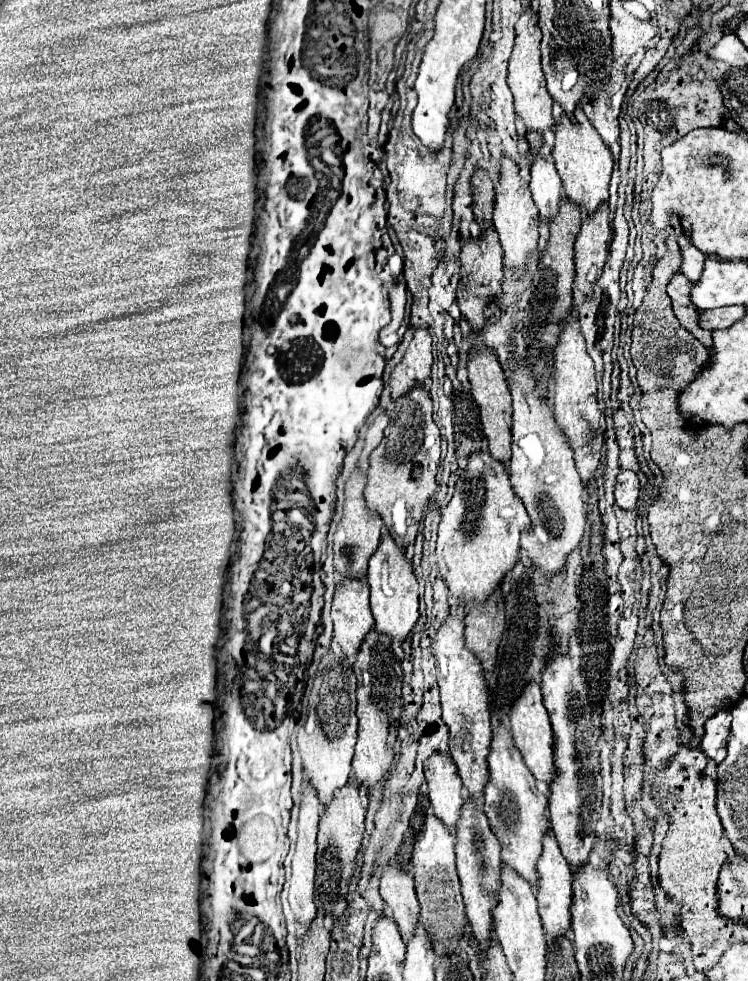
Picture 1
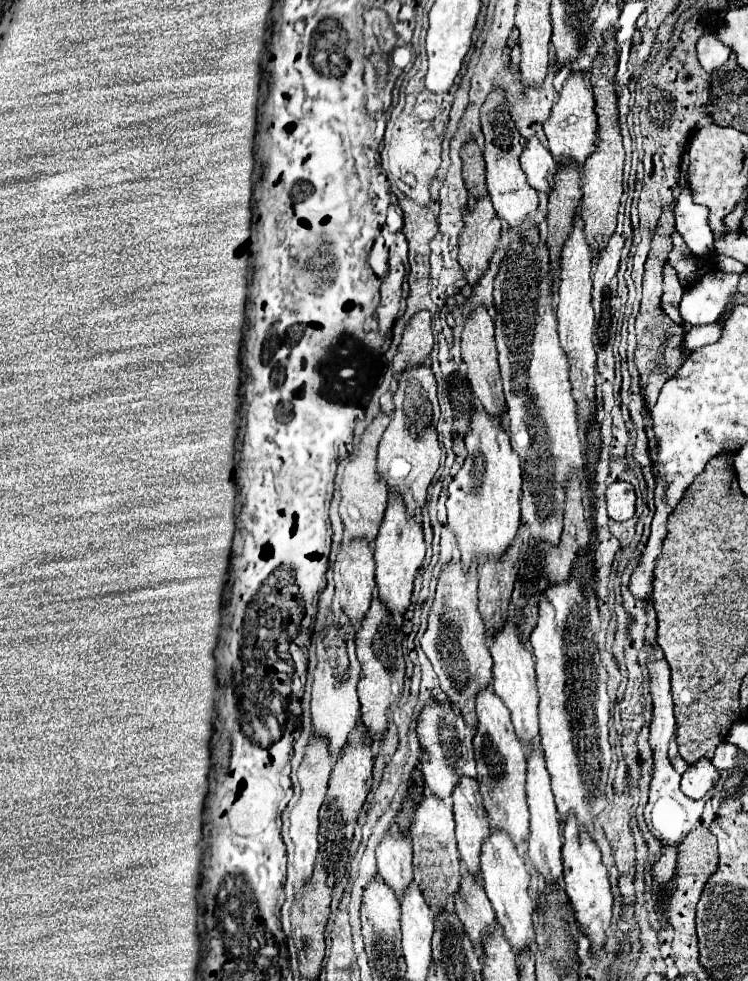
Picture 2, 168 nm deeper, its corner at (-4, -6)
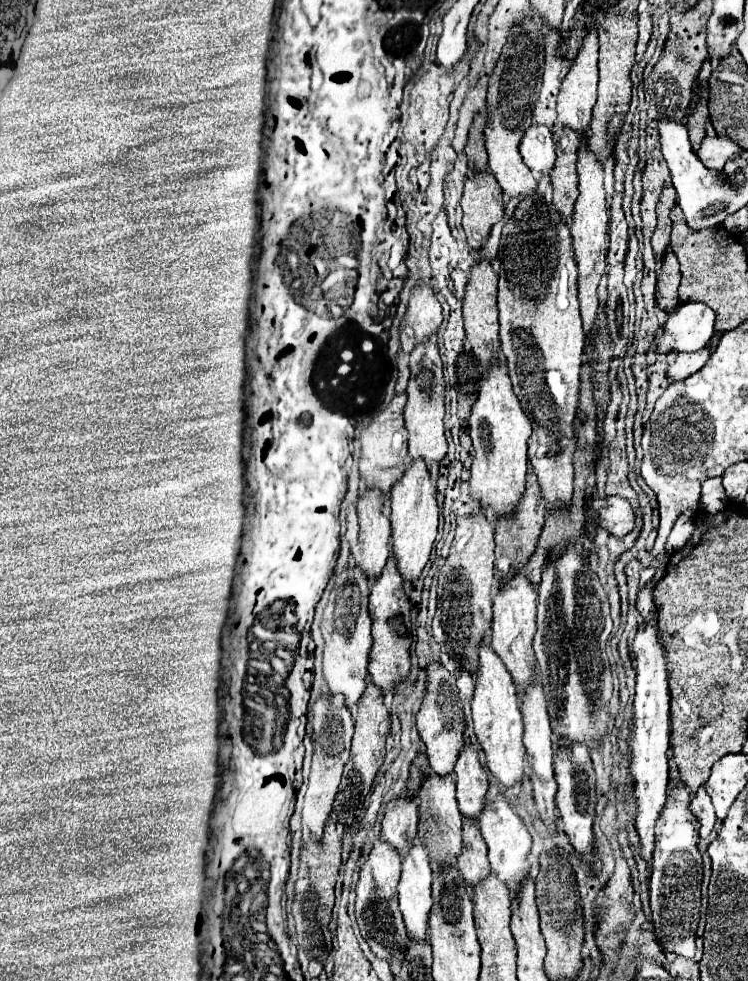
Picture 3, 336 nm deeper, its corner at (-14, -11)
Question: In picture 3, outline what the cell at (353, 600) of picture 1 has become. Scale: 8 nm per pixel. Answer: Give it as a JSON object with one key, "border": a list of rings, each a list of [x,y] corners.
{"border":[[[363,491],[357,501],[359,515],[359,539],[351,547],[351,567],[361,569],[369,583],[375,583],[391,553],[391,523],[387,511],[379,507],[379,495],[375,491]]]}

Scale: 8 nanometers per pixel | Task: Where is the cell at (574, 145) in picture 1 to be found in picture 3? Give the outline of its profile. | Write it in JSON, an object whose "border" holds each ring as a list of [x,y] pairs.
{"border":[[[589,31],[589,35],[583,41],[583,47],[581,47],[577,59],[573,61],[567,77],[563,79],[559,95],[557,95],[559,121],[563,123],[563,127],[569,127],[569,129],[573,129],[573,131],[577,131],[581,135],[585,135],[585,131],[587,131],[587,127],[591,123],[591,111],[593,111],[593,105],[595,105],[595,99],[597,99],[597,83],[599,83],[597,49],[599,49],[597,33]]]}

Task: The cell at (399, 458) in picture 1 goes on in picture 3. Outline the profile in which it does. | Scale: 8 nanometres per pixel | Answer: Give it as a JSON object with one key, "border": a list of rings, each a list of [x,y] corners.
{"border":[[[435,339],[421,343],[419,349],[411,353],[411,379],[407,385],[407,403],[403,409],[405,429],[409,433],[409,461],[423,459],[429,473],[435,473],[447,455],[447,439],[445,439],[445,381],[441,357],[435,345]]]}

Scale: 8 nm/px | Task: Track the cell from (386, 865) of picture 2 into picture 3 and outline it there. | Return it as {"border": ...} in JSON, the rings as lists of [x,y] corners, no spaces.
{"border":[[[403,797],[393,799],[385,809],[381,835],[391,847],[395,847],[399,857],[405,859],[417,837],[417,803]]]}

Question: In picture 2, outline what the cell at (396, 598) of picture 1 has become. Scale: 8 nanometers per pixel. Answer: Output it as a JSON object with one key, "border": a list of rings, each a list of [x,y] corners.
{"border":[[[389,494],[385,518],[381,522],[379,534],[375,538],[375,562],[377,562],[377,588],[379,598],[391,612],[405,612],[411,604],[413,580],[419,572],[419,566],[425,558],[425,536],[423,526],[417,516],[405,514],[405,502],[401,502],[401,494]]]}

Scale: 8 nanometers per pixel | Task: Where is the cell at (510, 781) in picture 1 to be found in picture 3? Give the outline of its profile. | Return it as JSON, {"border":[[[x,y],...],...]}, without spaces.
{"border":[[[483,643],[479,655],[481,667],[477,675],[475,695],[471,701],[475,735],[481,751],[485,753],[485,767],[497,777],[505,787],[517,787],[525,779],[525,745],[523,745],[523,719],[519,711],[519,701],[515,695],[515,687],[511,683],[511,675],[503,667],[503,661],[491,651],[489,643]]]}

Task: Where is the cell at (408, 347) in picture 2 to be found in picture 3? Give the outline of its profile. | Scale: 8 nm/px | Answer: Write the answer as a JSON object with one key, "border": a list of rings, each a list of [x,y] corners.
{"border":[[[417,285],[413,289],[409,311],[401,323],[401,347],[411,353],[417,345],[429,341],[441,327],[441,303],[433,295],[429,285]]]}

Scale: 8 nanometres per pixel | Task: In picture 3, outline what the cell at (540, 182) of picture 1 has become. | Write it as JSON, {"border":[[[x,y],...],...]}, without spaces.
{"border":[[[531,125],[525,131],[525,137],[521,141],[521,157],[525,165],[539,177],[539,175],[549,175],[551,169],[555,167],[555,145],[553,145],[553,135],[549,127],[543,125]]]}

